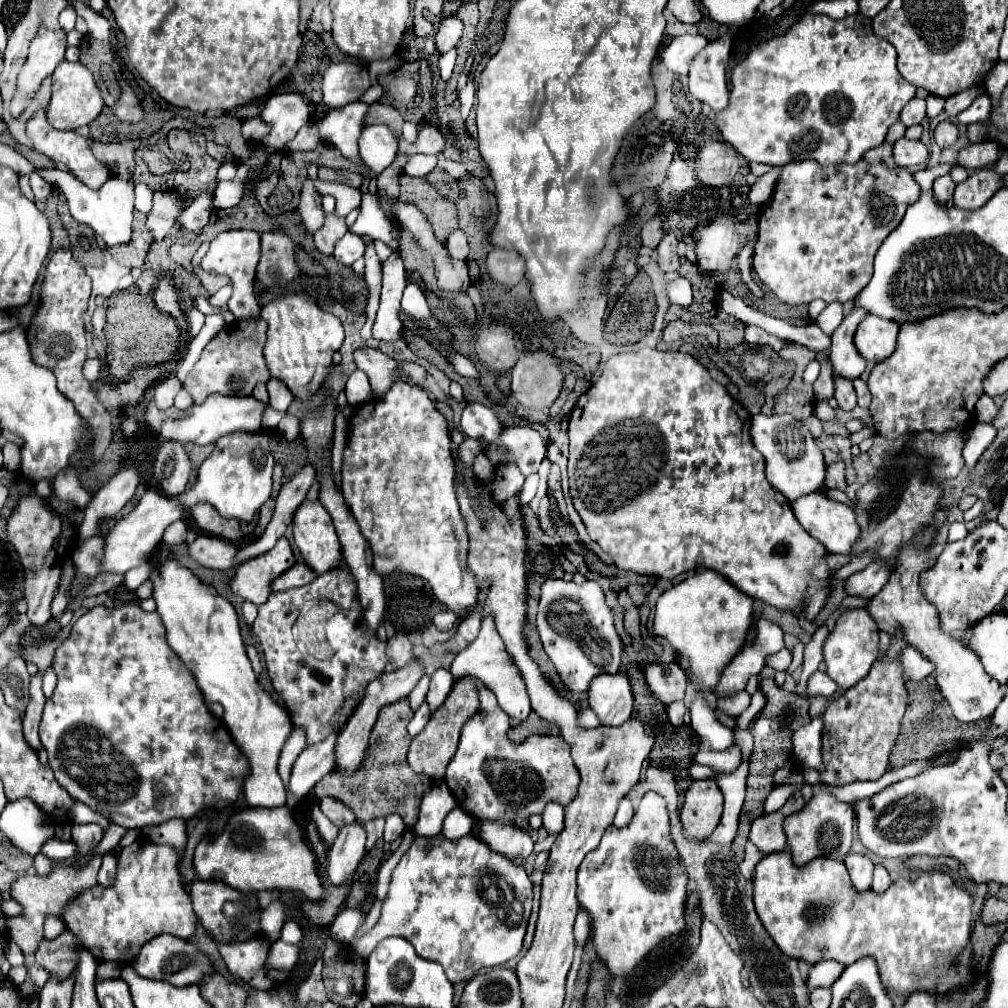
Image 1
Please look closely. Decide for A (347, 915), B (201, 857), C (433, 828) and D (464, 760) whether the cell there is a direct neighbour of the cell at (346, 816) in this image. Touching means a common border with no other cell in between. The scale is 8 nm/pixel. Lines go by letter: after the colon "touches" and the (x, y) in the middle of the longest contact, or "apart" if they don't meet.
A: apart
B: apart
C: apart
D: apart

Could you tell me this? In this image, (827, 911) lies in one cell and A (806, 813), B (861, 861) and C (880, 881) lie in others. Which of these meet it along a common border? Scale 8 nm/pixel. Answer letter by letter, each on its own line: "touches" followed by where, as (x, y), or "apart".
A: touches (811, 860)
B: touches (850, 879)
C: touches (881, 892)

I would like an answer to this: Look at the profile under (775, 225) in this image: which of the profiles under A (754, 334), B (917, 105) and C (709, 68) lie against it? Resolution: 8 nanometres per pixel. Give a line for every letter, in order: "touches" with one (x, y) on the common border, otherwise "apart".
A: apart
B: apart
C: apart

